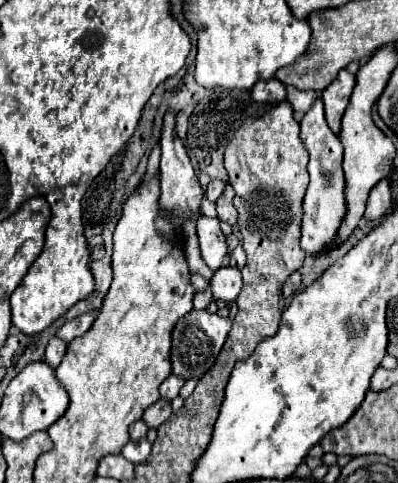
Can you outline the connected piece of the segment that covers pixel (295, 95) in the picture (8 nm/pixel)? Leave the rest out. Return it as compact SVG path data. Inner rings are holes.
M286 85L286 99L292 103L292 107L296 111L304 111L306 113L312 107L316 97L320 97L320 93L310 91L310 89L308 91L300 91L300 89L292 87L292 85Z

